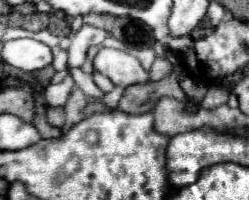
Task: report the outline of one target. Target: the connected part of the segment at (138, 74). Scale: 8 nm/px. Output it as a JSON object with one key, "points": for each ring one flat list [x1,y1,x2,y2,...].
{"points":[[99,49,93,57,93,67,119,87,149,81,149,73,141,67,139,59,119,49]]}

